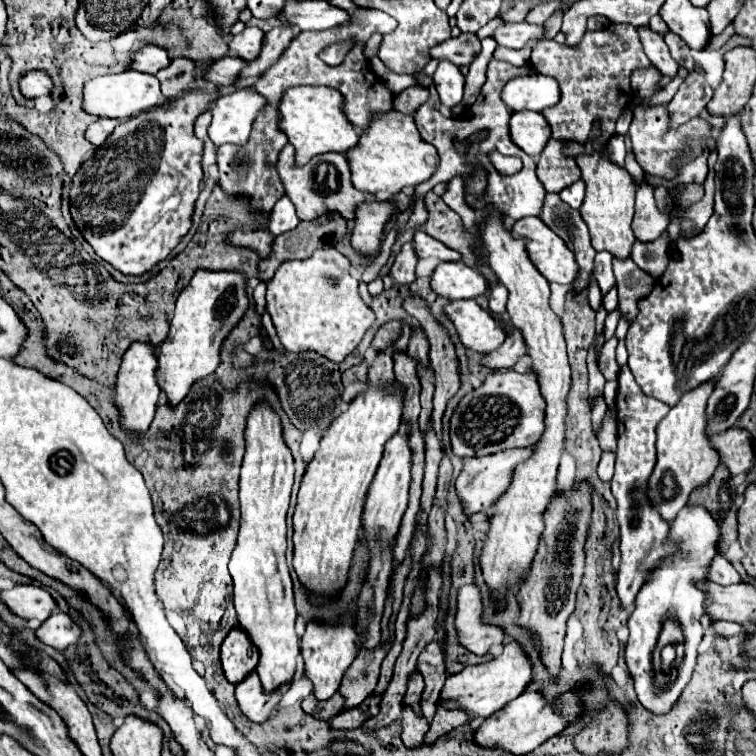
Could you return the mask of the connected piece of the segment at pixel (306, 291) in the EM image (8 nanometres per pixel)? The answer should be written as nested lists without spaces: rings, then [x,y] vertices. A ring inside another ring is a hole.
[[[334,248],[314,252],[306,260],[280,264],[268,282],[266,308],[286,350],[316,350],[334,362],[342,362],[374,322],[374,312],[360,298],[358,280],[350,274],[350,260]]]

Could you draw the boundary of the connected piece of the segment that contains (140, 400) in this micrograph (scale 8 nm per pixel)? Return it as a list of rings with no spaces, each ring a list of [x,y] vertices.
[[[134,342],[124,358],[122,358],[122,366],[118,372],[118,380],[116,380],[116,404],[120,408],[120,424],[126,430],[136,430],[136,434],[146,432],[146,428],[150,426],[154,412],[156,412],[156,404],[158,404],[158,396],[160,396],[160,386],[156,382],[156,368],[158,368],[158,348],[150,342]]]

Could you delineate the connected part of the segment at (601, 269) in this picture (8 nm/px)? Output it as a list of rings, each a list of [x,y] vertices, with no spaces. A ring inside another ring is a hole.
[[[596,252],[594,258],[594,278],[598,280],[598,286],[602,294],[606,294],[614,286],[614,272],[612,272],[612,254],[610,252]]]

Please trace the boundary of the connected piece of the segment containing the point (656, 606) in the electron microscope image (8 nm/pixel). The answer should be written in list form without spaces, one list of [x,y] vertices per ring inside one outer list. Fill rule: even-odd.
[[[686,504],[678,516],[670,522],[670,532],[668,532],[668,542],[676,546],[676,552],[670,556],[664,556],[658,566],[650,572],[650,580],[644,582],[640,588],[634,610],[628,618],[628,628],[630,628],[630,638],[626,644],[626,664],[628,670],[634,678],[634,688],[638,694],[638,700],[652,712],[656,714],[666,714],[672,704],[678,700],[680,692],[684,686],[690,682],[696,660],[698,660],[698,644],[702,640],[702,624],[700,618],[706,614],[706,600],[708,592],[698,586],[698,582],[710,582],[708,572],[712,558],[718,556],[718,542],[720,542],[720,522],[712,516],[712,512],[700,504],[692,506]],[[666,618],[676,620],[682,626],[684,632],[684,660],[678,668],[678,676],[674,682],[670,682],[666,688],[654,686],[654,670],[652,670],[652,652],[654,644],[658,640],[658,634],[662,630],[662,622]]]

